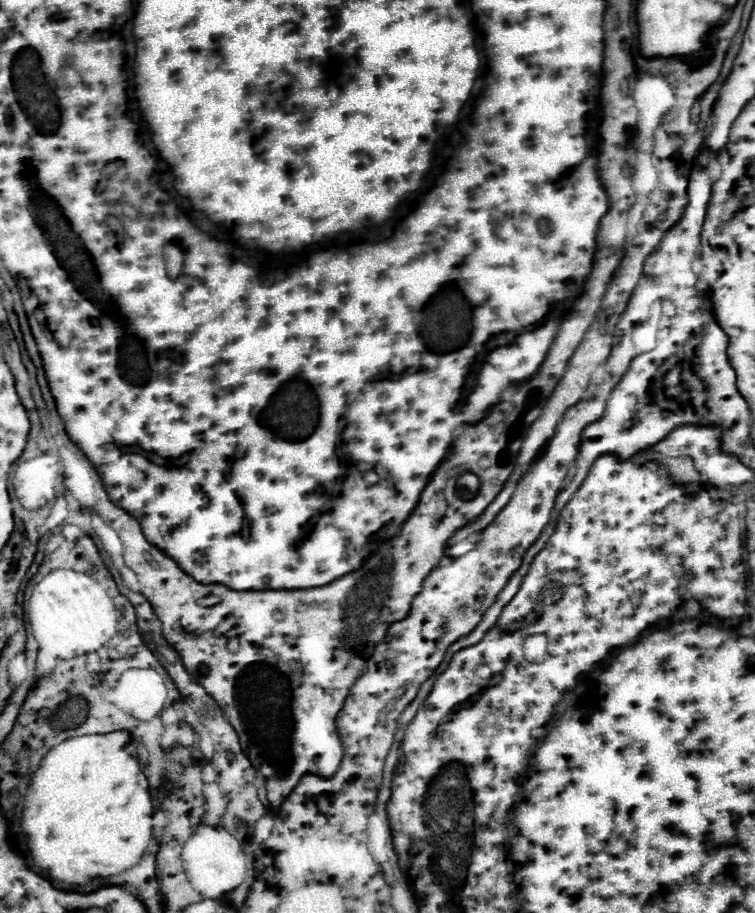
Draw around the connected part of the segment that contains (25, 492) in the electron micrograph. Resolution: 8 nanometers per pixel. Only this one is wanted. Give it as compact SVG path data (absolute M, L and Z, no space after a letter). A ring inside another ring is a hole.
M38 455L30 461L20 461L16 465L16 471L14 471L14 493L20 501L20 505L28 511L38 511L42 507L46 507L50 501L54 501L56 497L56 489L62 485L62 459L58 455Z

